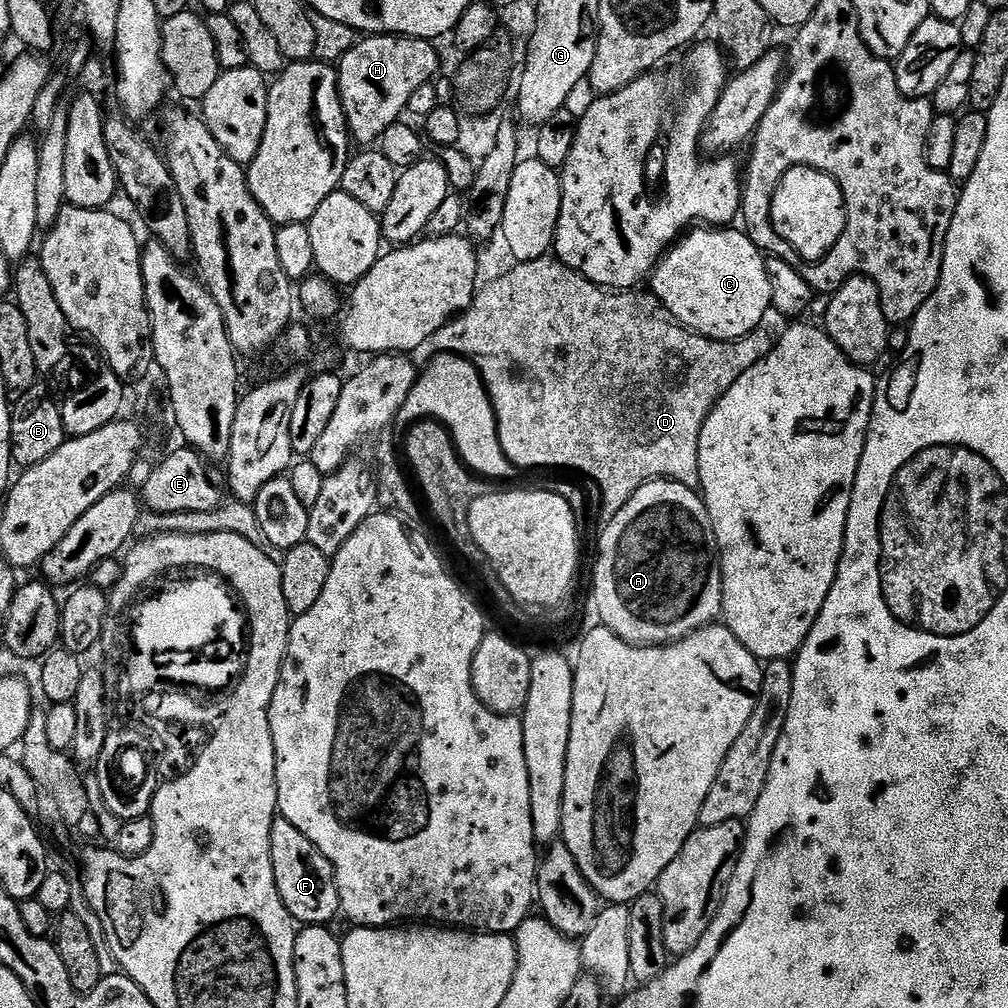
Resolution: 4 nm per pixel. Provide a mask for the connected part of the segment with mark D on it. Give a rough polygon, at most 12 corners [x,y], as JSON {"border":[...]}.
{"border":[[555,258],[432,335],[520,468],[699,489],[774,336],[697,336]]}

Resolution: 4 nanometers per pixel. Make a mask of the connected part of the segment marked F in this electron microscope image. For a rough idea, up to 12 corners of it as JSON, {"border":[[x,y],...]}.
{"border":[[272,823],[278,894],[300,926],[341,915],[332,863],[294,826]]}

